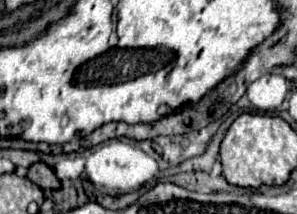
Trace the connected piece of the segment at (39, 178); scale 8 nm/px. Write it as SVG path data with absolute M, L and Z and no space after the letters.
M34 163L28 169L28 179L42 189L58 189L60 187L58 177L54 175L54 171L46 163Z

